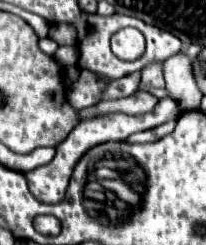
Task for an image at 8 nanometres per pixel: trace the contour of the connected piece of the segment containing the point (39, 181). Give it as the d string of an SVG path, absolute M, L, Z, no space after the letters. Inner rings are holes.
M159 99L155 109L151 113L145 113L145 115L133 117L133 115L125 115L125 113L107 113L107 115L101 115L101 117L95 117L95 119L89 119L89 121L81 121L79 125L73 127L73 131L67 135L67 139L57 145L57 153L51 159L51 163L47 163L43 167L37 167L35 171L25 173L25 179L27 179L27 185L33 193L33 197L37 201L43 201L43 203L63 201L75 165L79 163L81 155L85 155L91 147L107 143L107 141L127 141L129 135L133 135L137 131L153 129L153 127L157 127L157 125L169 121L169 119L177 119L177 115L179 115L179 107L173 99Z

